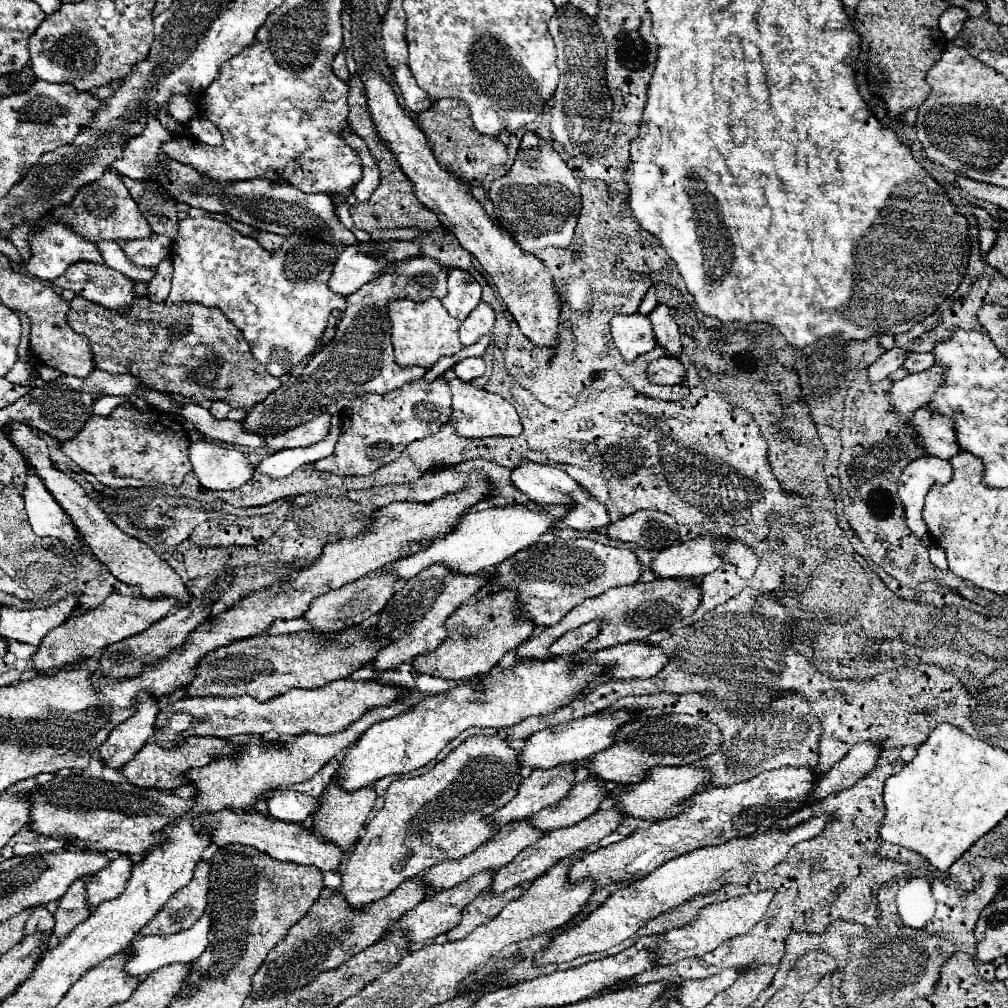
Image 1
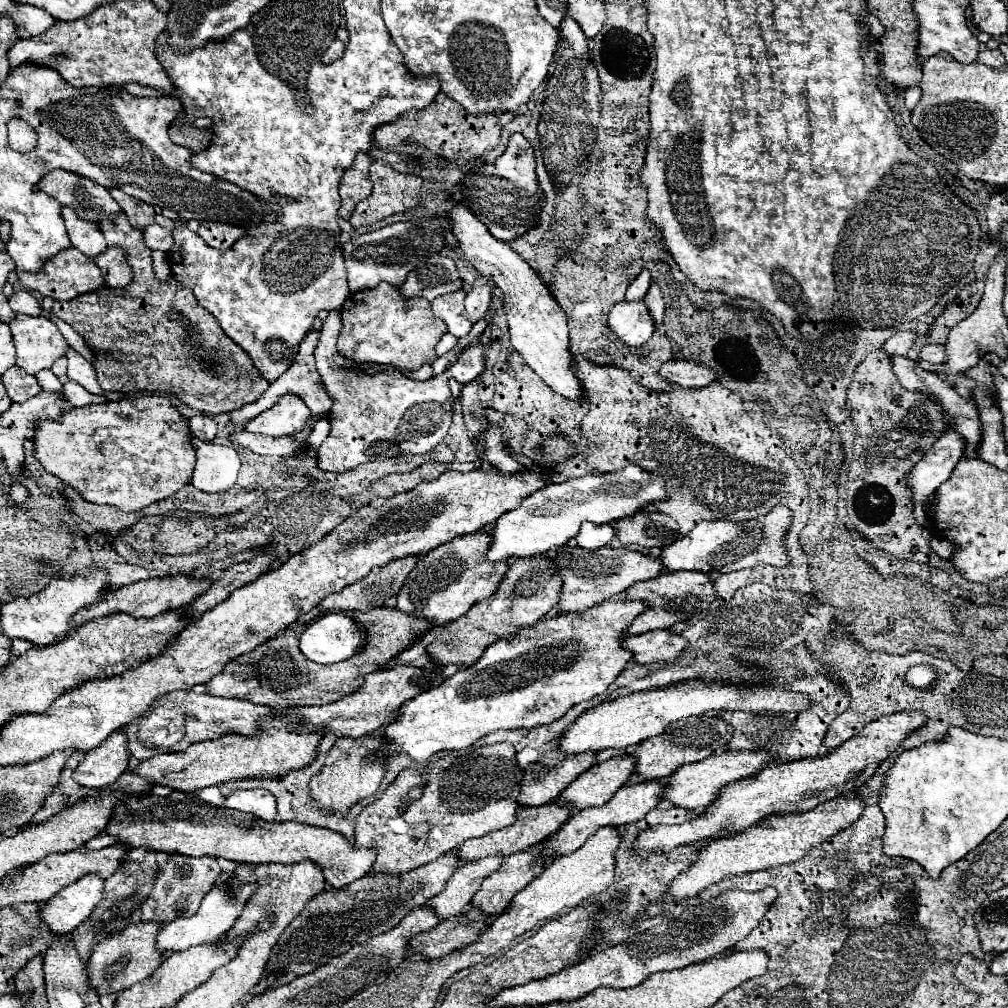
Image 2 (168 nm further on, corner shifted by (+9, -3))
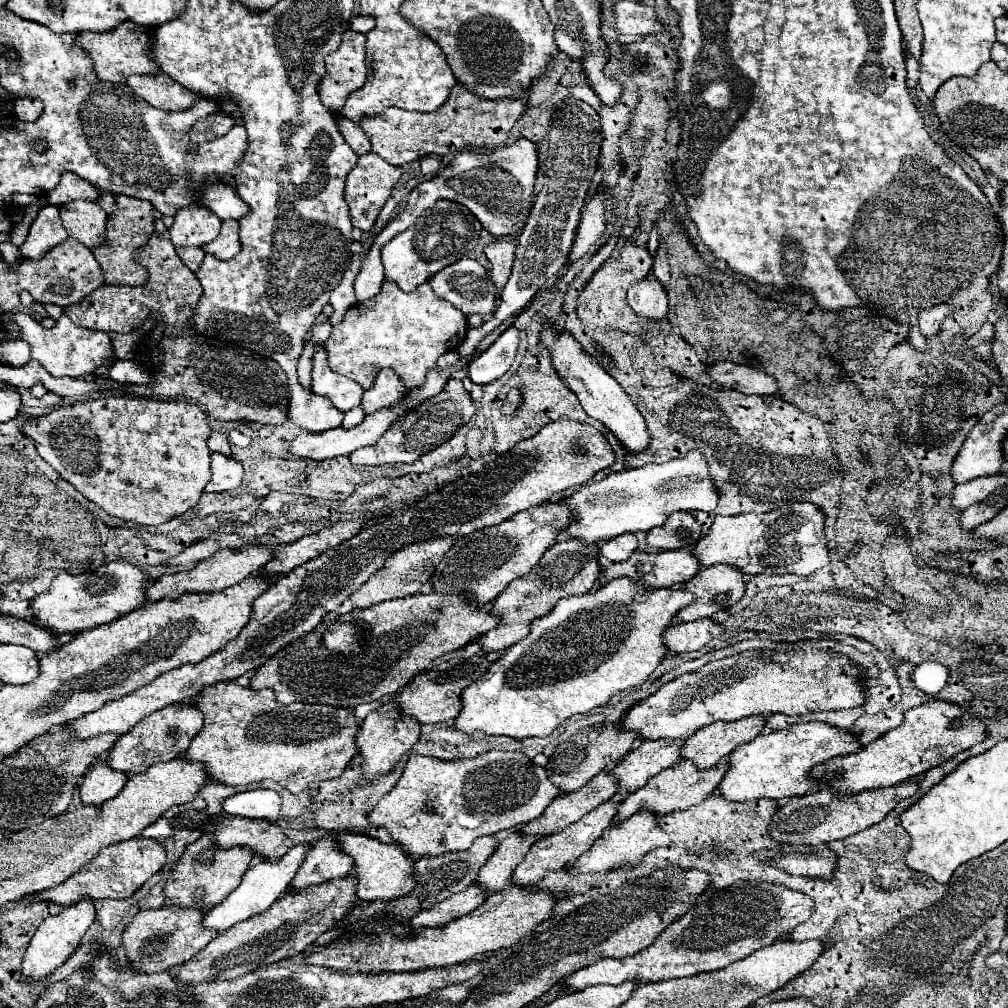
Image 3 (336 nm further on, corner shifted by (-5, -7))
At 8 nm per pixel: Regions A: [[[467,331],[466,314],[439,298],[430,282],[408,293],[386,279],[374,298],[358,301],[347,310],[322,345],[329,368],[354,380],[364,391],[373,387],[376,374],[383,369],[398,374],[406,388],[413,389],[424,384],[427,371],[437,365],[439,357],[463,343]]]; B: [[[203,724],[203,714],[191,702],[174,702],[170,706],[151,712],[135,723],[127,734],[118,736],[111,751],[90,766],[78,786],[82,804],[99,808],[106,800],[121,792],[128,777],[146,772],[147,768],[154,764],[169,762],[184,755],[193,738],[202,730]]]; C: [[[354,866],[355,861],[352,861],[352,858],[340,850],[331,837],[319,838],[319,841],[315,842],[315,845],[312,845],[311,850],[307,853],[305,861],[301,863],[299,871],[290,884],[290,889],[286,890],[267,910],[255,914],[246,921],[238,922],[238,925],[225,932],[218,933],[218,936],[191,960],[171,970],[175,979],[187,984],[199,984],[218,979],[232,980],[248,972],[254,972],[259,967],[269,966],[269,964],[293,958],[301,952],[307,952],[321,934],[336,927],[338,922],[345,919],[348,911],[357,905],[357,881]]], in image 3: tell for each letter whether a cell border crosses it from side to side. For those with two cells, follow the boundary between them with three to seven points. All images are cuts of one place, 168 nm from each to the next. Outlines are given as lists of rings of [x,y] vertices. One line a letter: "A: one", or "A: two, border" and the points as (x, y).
A: one
B: two, border (102, 758), (112, 769), (116, 769), (127, 777)
C: two, border (354, 874), (321, 881), (301, 889), (290, 889)

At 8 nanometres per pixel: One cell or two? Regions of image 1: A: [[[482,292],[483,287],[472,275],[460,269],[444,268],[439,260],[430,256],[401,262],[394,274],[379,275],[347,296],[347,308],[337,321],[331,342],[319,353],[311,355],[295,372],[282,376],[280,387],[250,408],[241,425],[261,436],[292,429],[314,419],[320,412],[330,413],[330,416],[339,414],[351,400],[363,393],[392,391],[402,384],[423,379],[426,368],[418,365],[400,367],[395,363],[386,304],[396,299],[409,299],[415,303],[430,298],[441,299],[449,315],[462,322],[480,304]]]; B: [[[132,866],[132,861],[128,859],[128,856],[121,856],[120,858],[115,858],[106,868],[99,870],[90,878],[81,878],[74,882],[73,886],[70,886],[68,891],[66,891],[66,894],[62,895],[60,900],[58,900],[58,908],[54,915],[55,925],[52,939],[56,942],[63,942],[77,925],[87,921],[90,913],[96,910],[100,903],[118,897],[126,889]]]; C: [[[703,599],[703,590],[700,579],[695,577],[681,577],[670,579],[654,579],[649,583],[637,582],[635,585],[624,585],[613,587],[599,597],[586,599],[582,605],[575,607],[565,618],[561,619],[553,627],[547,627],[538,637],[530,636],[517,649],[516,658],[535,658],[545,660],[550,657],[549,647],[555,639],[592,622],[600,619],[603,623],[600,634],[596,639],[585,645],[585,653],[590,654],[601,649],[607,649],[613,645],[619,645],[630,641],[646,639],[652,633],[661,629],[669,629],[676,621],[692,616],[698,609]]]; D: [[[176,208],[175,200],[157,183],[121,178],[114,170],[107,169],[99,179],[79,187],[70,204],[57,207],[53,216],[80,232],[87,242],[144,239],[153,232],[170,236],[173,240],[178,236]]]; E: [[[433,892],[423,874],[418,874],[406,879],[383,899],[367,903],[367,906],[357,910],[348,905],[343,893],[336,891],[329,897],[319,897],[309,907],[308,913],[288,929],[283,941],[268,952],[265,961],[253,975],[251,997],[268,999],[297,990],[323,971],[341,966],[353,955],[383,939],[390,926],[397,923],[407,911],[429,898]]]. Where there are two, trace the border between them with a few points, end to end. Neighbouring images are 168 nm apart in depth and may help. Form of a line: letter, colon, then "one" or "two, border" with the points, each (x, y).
A: two, border (448, 269), (446, 279), (447, 292), (441, 300)
B: two, border (86, 879), (84, 882), (84, 904), (90, 912)
C: one
D: two, border (122, 178), (121, 181), (152, 232)
E: one

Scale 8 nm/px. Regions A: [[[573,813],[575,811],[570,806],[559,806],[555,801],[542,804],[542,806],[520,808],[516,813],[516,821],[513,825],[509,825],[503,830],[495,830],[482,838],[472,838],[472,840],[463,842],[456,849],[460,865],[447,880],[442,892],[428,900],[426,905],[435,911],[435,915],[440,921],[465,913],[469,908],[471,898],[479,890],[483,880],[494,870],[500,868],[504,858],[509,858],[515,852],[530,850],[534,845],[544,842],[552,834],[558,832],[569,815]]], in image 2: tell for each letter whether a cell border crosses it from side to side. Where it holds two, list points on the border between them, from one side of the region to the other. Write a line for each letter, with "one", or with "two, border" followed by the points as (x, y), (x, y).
A: two, border (502, 859), (498, 855), (489, 855), (460, 863)

